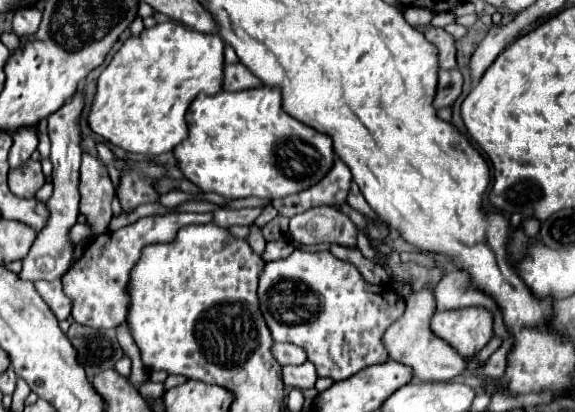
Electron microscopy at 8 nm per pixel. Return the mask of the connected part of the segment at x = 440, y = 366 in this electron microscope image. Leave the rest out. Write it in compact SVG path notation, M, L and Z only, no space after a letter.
M426 285L422 291L412 293L406 301L406 313L388 327L384 333L384 345L388 345L390 359L400 361L404 365L410 365L414 369L414 375L420 381L452 381L456 377L462 377L464 371L476 371L482 361L478 361L474 355L464 357L456 353L454 347L450 347L444 339L440 339L432 329L430 329L430 319L436 313L436 299L432 297L434 291L430 285Z

